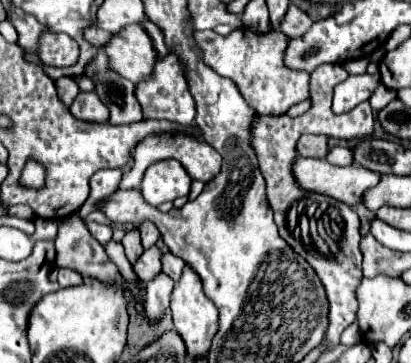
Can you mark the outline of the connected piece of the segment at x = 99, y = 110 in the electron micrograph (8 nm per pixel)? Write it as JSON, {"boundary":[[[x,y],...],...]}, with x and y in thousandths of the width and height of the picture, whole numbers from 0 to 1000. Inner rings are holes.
{"boundary":[[[229,251],[224,256],[195,256],[195,273],[204,273],[204,295],[195,295],[190,273],[180,273],[170,289],[170,311],[180,322],[204,328],[204,333],[234,333],[234,339],[263,333],[263,295],[243,278],[243,267]]]}

